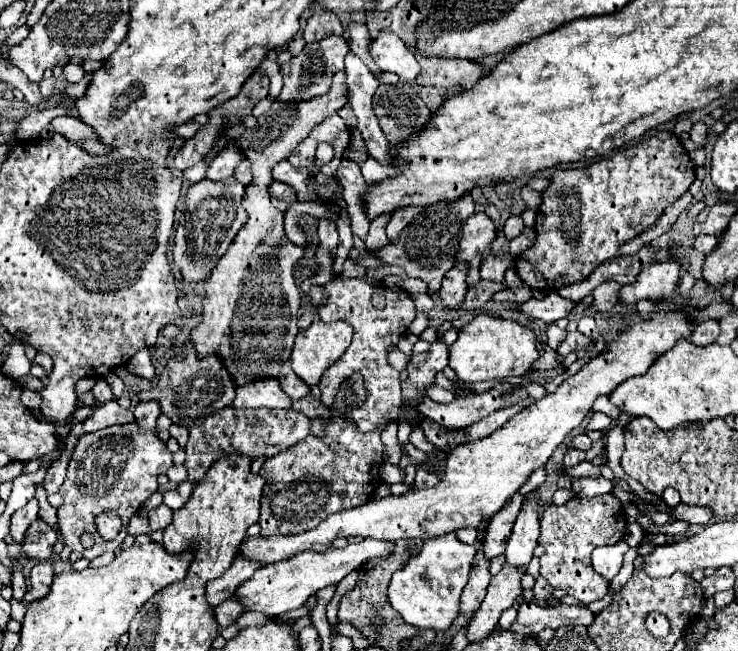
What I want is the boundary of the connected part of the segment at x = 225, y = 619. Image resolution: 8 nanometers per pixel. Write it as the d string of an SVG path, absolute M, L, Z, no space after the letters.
M225 600L221 606L215 608L215 618L217 618L219 626L225 628L225 626L233 624L243 612L247 612L247 608L241 606L241 602L237 602L237 600Z

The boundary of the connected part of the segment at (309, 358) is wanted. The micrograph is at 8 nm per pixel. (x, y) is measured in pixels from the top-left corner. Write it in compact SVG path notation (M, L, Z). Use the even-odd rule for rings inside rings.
M313 322L295 338L291 368L309 386L319 384L323 372L349 348L351 334L347 322Z

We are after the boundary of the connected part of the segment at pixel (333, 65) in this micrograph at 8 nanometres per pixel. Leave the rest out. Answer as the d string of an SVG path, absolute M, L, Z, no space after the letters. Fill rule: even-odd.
M341 36L323 38L321 42L305 44L305 48L297 56L293 56L289 62L285 62L281 66L281 74L283 74L285 84L283 84L283 90L277 96L277 100L281 100L281 102L301 102L301 100L311 100L311 98L327 94L329 88L331 88L333 74L343 70L343 60L345 60L347 52L349 52L349 42Z

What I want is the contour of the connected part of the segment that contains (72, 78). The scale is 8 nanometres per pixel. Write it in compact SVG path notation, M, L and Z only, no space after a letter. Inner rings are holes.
M67 64L65 68L63 68L63 76L65 76L65 80L67 82L79 82L83 76L85 76L85 70L79 66L79 64Z

